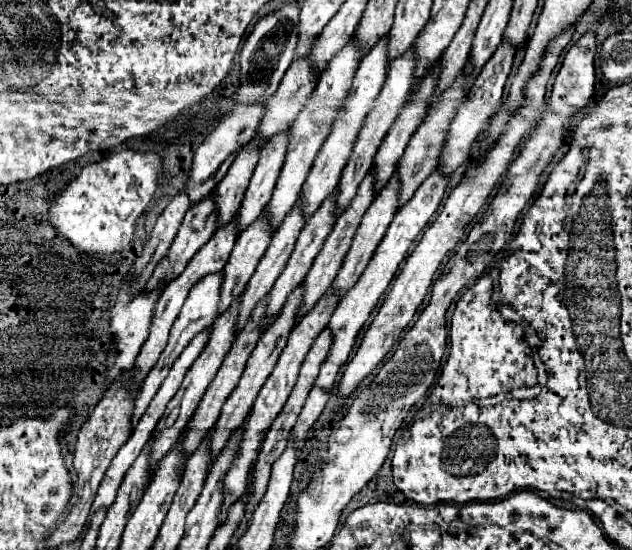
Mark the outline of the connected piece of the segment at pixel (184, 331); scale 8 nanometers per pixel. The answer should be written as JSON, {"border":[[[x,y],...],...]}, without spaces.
{"border":[[[213,272],[213,274],[205,276],[205,278],[201,278],[199,284],[195,284],[195,286],[189,290],[189,296],[187,296],[187,300],[185,300],[185,304],[183,304],[183,308],[181,308],[181,316],[177,316],[177,320],[173,322],[173,332],[169,332],[169,344],[167,344],[165,352],[159,356],[157,364],[151,368],[151,372],[147,374],[147,378],[145,378],[145,382],[143,382],[141,400],[137,400],[137,412],[133,414],[133,424],[137,424],[139,416],[143,416],[145,408],[149,406],[151,398],[155,396],[157,388],[161,386],[163,378],[167,376],[167,372],[169,372],[169,368],[173,366],[173,362],[177,360],[177,356],[183,352],[185,344],[189,344],[189,340],[191,340],[197,332],[201,332],[203,328],[211,326],[213,320],[217,318],[217,306],[219,306],[219,302],[221,302],[221,280],[223,280],[223,272]]]}

